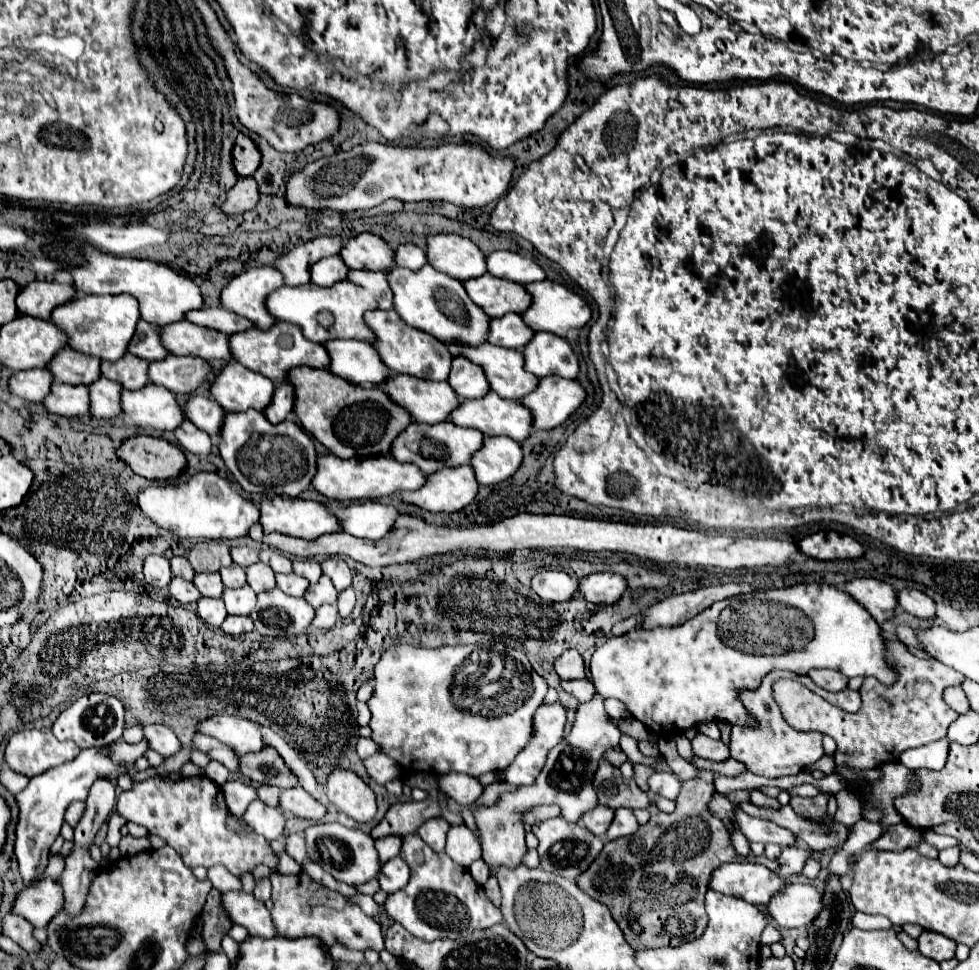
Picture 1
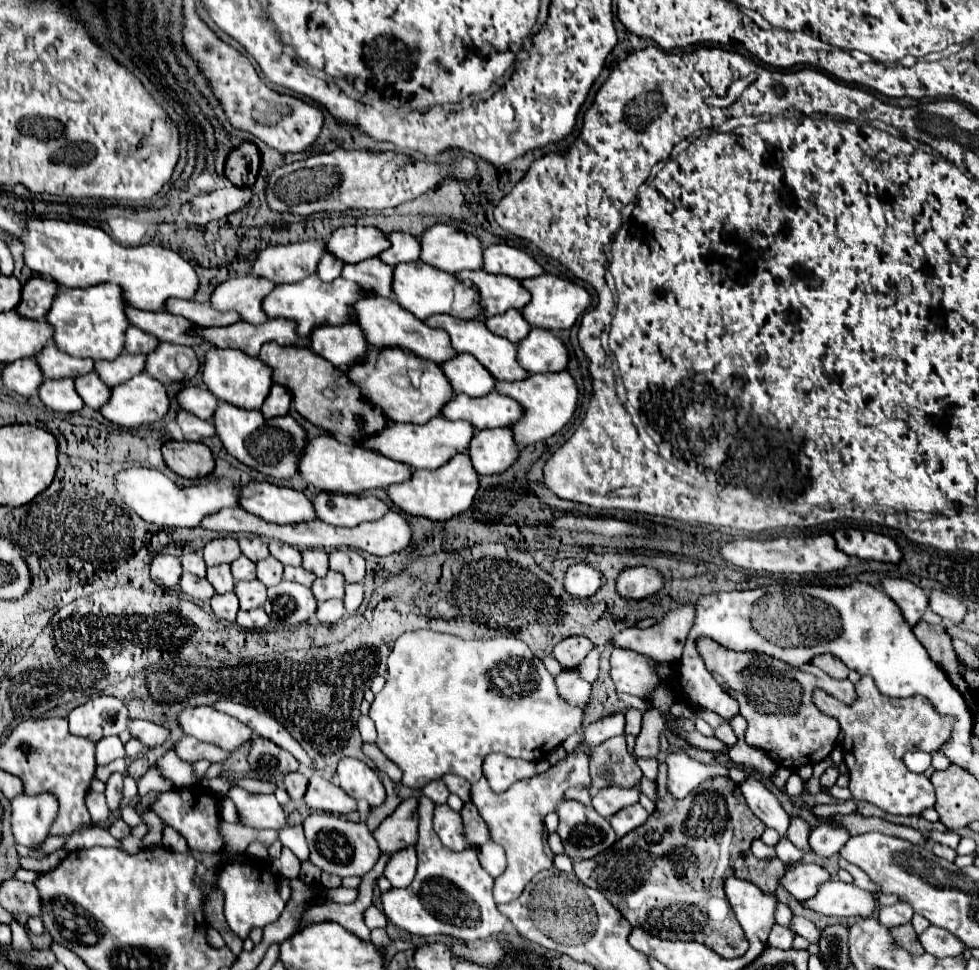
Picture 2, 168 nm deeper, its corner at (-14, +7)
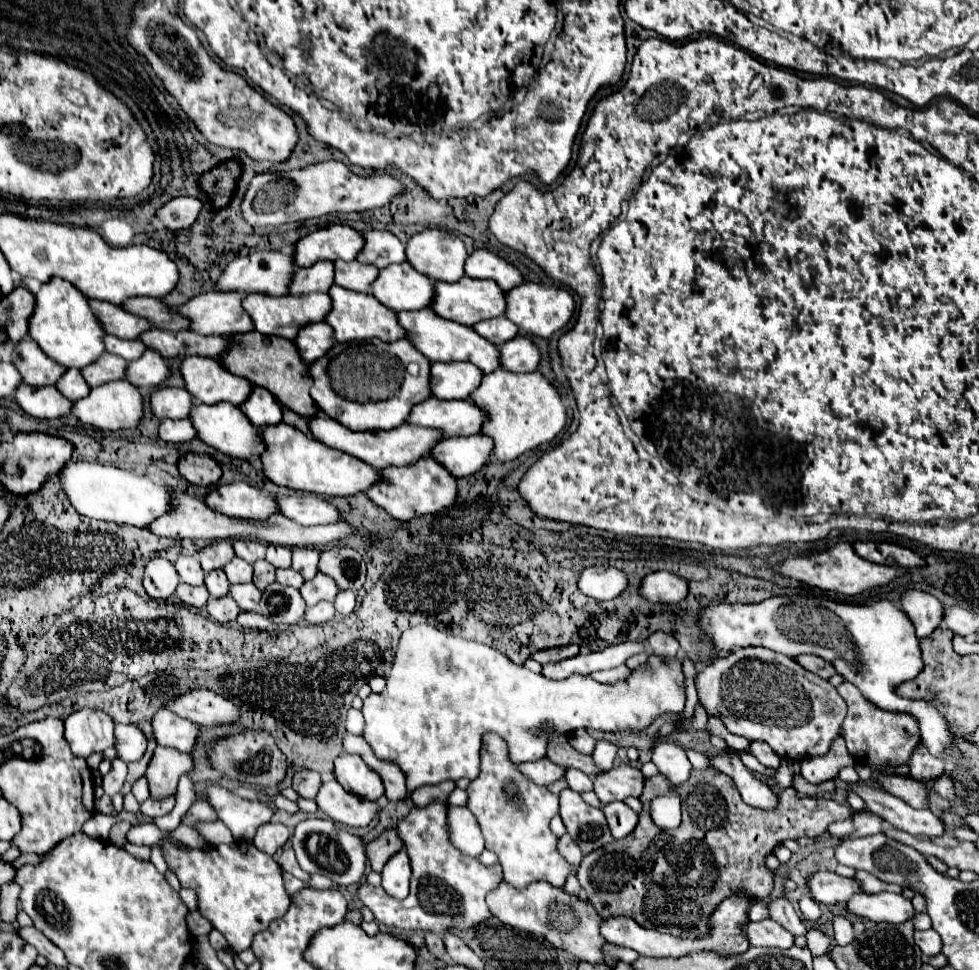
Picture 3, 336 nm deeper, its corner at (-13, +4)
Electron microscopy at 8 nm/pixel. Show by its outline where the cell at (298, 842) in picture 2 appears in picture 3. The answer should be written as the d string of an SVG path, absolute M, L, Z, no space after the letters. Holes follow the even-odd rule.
M267 823L267 825L261 825L261 829L257 831L253 845L267 855L275 855L275 851L281 849L289 841L289 837L291 837L291 831L283 823Z

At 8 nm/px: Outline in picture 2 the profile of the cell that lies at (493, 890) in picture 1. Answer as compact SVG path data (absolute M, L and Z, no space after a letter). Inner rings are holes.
M612 714L606 716L594 724L590 724L584 734L586 740L580 744L576 754L568 754L566 760L558 762L552 766L550 772L516 782L510 786L506 792L496 794L486 778L480 778L476 784L472 784L472 804L478 808L478 814L486 822L490 830L490 840L500 844L506 852L508 866L502 876L496 878L494 882L494 900L498 904L506 904L516 900L524 886L532 880L542 870L552 870L554 868L554 852L550 850L546 838L542 838L542 820L548 812L556 810L556 804L564 798L564 792L570 786L586 786L590 788L590 774L588 774L588 762L586 762L586 750L590 746L596 746L600 742L606 742L612 736L620 736L624 732L624 714Z

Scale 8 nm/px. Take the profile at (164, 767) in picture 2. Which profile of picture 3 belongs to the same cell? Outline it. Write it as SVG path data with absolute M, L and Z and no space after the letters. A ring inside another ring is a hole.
M145 775L139 777L135 783L133 783L133 795L137 797L137 801L145 801L147 799L147 793L149 793L149 783L145 781Z

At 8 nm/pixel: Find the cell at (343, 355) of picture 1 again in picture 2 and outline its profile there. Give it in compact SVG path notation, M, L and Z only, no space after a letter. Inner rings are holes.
M354 324L318 326L310 334L310 350L344 370L352 362L364 358L366 340L362 338L362 330Z

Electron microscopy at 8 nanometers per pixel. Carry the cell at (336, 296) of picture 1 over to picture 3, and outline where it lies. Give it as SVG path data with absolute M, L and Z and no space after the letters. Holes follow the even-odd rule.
M251 293L243 299L243 307L245 311L251 315L255 329L259 333L265 335L275 335L275 337L285 337L289 341L293 341L293 337L297 337L299 329L309 325L309 323L317 323L317 321L325 321L325 317L329 315L331 309L331 297L329 293L307 293L307 295L287 295L287 297L265 297L265 293Z

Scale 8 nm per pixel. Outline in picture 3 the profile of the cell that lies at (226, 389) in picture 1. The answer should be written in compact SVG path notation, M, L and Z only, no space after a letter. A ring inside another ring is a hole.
M185 357L181 363L181 373L185 379L185 389L195 401L205 405L229 401L239 407L253 389L251 381L231 375L219 359L211 357Z

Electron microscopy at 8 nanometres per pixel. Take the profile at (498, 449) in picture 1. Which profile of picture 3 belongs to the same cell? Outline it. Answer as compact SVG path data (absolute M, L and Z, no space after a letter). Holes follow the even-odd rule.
M479 433L469 437L449 437L439 441L429 453L443 463L455 477L467 477L477 473L489 463L493 453L493 439Z

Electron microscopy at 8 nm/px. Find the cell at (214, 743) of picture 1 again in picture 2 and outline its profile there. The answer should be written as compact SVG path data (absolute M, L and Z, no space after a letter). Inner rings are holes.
M180 738L174 744L174 752L184 760L184 762L198 762L198 760L208 760L208 762L222 762L230 752L218 750L218 746L206 746L204 742L198 742L196 738Z

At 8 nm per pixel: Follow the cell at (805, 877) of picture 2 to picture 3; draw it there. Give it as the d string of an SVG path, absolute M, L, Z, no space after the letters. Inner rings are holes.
M831 871L813 873L807 879L807 889L811 891L811 897L817 903L825 903L825 905L843 903L853 893L861 891L855 879L845 879L845 877L839 877L837 873L831 873Z

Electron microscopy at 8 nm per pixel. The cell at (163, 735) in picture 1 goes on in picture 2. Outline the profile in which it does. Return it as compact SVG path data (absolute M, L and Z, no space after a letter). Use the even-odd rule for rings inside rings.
M130 720L128 730L130 730L132 738L140 740L146 748L160 746L166 740L166 730L162 730L162 726L154 726L152 722L146 722L146 720Z

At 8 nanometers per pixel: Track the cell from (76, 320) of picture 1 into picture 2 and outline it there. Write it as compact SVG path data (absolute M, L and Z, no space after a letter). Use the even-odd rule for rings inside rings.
M96 284L88 288L58 288L52 308L46 314L46 322L54 328L52 342L58 350L74 358L114 360L122 354L122 334L130 326L124 316L126 304L118 286Z

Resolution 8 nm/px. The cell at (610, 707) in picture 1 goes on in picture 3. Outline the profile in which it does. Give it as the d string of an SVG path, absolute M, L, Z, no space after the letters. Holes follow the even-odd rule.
M599 739L597 741L597 747L593 751L593 759L599 767L603 769L611 769L617 761L617 751L619 751L619 745L611 743L611 741L605 741L605 739Z

